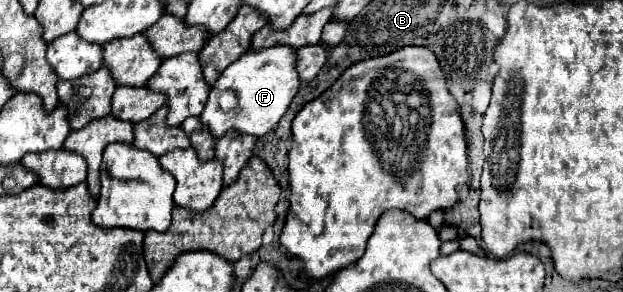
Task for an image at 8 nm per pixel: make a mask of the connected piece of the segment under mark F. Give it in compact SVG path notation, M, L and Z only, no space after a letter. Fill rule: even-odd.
M270 46L260 52L246 52L240 60L230 64L220 74L220 78L210 90L200 120L204 122L204 126L208 126L214 140L222 138L228 130L238 130L242 134L260 138L278 124L278 120L288 110L292 98L296 96L298 88L300 78L296 72L296 52L288 50L288 46ZM226 90L232 90L238 98L238 106L232 110L222 110L220 106L220 94Z

